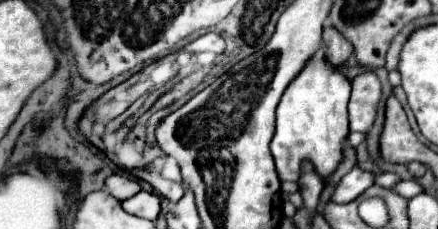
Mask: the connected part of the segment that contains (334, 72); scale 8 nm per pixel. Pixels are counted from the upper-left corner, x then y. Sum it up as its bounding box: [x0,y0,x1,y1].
[272,53,350,183]

